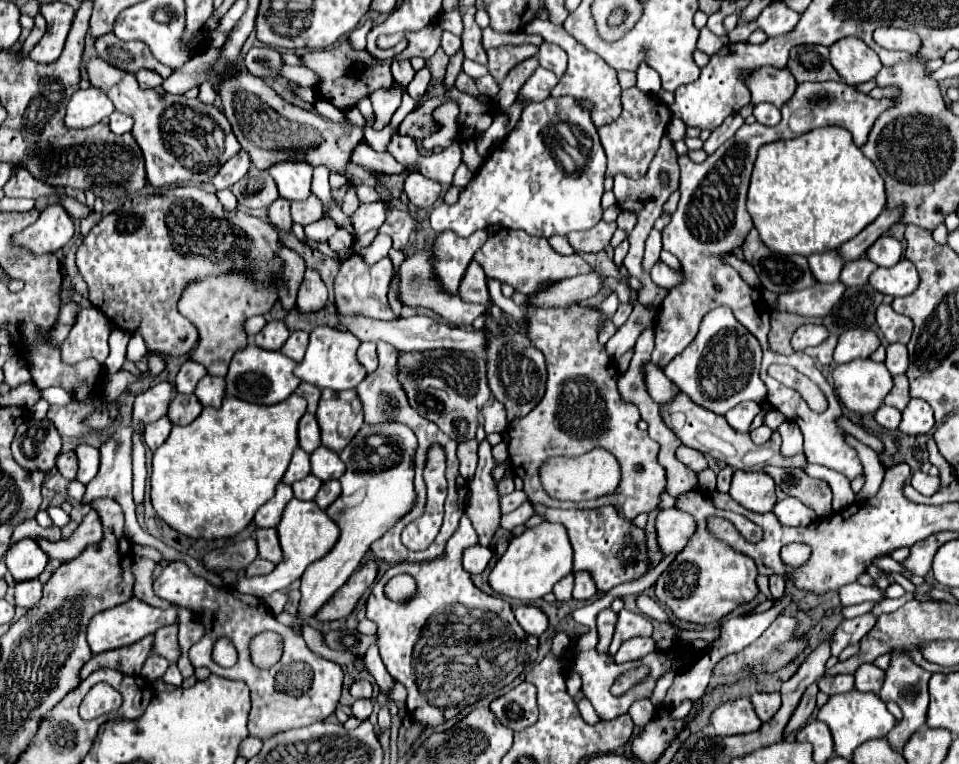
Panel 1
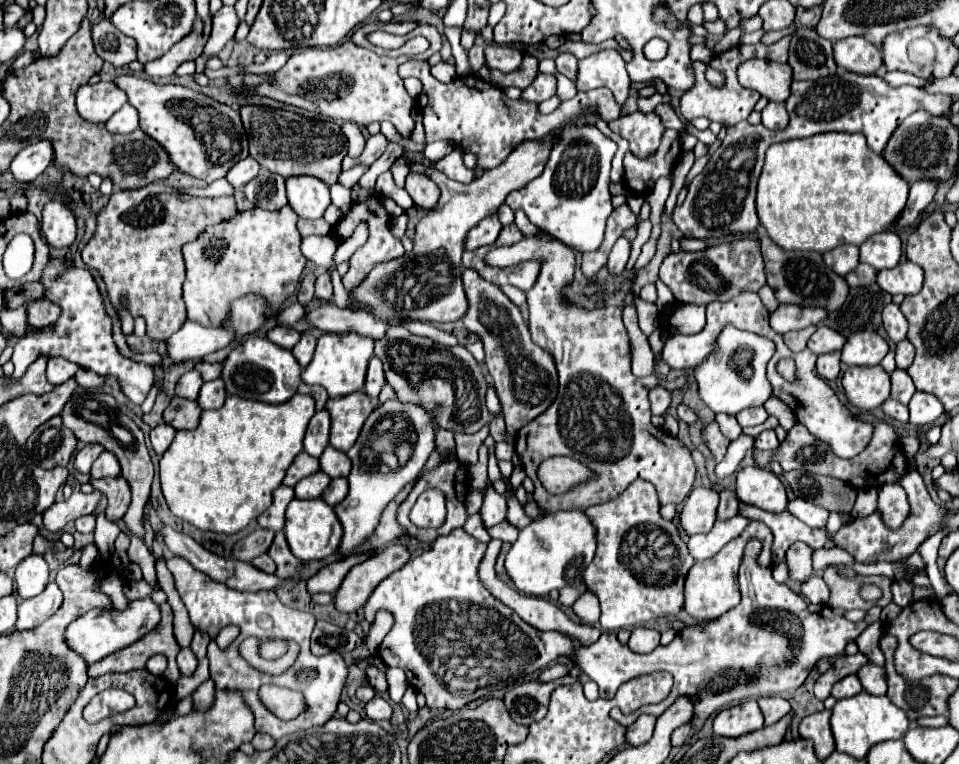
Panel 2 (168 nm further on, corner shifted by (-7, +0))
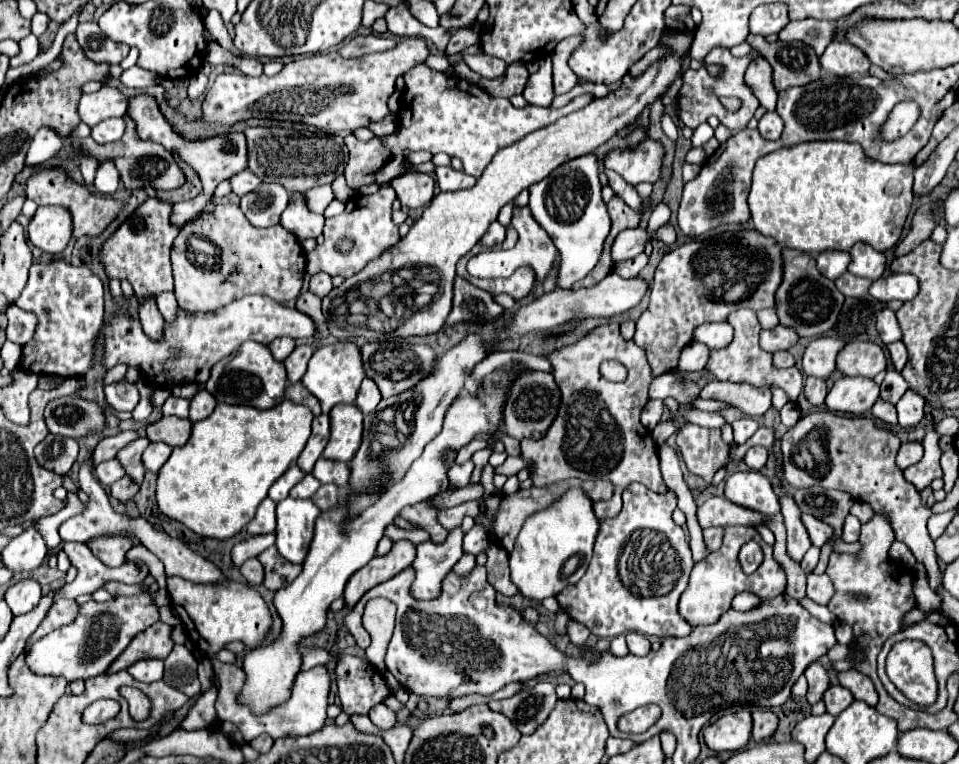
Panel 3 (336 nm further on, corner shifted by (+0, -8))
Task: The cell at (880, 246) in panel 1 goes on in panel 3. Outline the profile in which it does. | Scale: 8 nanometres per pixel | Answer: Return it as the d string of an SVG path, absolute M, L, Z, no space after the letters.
M858 242L850 250L852 262L848 266L848 272L856 276L864 276L870 280L878 280L886 270L886 256L878 250L874 250L866 242Z

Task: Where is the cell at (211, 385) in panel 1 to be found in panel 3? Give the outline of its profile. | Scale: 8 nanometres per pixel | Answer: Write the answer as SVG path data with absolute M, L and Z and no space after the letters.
M202 390L198 392L192 400L190 400L190 420L192 422L198 422L198 420L204 420L208 418L216 408L216 400L214 396L208 392L208 390Z

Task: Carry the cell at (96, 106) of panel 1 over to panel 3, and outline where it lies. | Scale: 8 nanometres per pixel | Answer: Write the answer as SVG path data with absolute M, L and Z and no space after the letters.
M102 86L98 92L82 94L78 102L78 114L84 124L90 128L98 122L112 118L112 116L124 116L128 108L128 98L110 86Z

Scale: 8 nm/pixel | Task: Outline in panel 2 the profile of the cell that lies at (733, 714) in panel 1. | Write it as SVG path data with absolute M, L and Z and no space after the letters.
M747 700L739 706L721 710L713 720L713 732L717 736L737 738L741 734L755 732L763 726L763 714L755 700Z

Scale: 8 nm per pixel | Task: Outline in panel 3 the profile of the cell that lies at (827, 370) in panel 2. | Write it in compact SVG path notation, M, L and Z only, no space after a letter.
M808 376L808 378L806 378L804 394L806 394L806 398L808 398L814 406L824 404L826 392L828 392L828 388L826 388L826 380L824 380L824 378L816 378L816 376Z

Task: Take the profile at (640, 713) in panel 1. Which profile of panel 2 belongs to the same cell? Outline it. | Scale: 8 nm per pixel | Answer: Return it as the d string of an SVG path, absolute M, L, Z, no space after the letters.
M641 714L641 716L627 728L627 744L631 744L631 746L645 744L645 742L653 736L655 720L657 720L655 716Z

